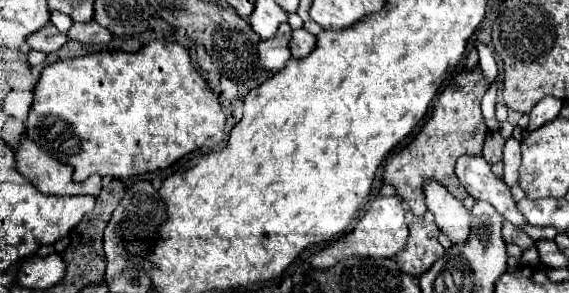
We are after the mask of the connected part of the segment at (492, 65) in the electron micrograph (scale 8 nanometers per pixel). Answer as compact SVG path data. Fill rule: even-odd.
M476 41L474 45L475 48L477 48L477 52L479 52L479 68L483 70L485 78L487 78L489 82L493 82L495 76L497 76L497 72L499 72L499 68L497 68L497 62L495 62L495 56L493 56L491 48L478 41Z

